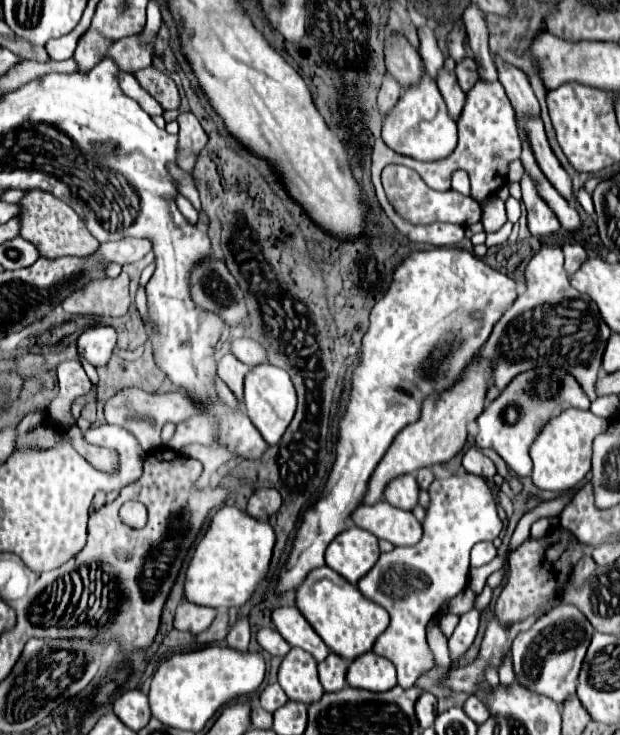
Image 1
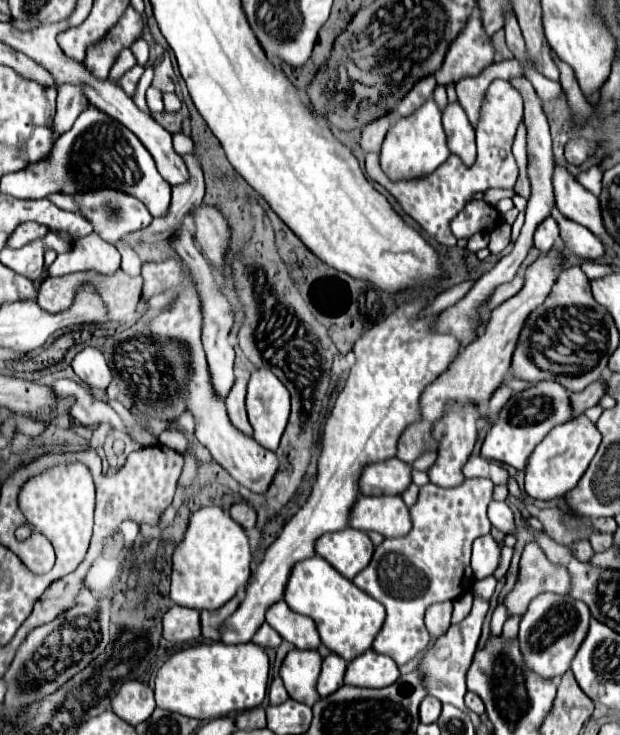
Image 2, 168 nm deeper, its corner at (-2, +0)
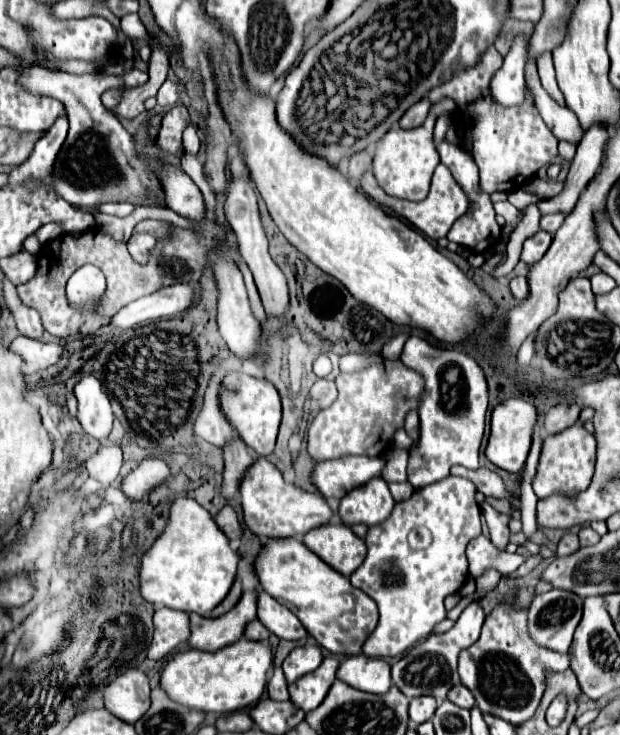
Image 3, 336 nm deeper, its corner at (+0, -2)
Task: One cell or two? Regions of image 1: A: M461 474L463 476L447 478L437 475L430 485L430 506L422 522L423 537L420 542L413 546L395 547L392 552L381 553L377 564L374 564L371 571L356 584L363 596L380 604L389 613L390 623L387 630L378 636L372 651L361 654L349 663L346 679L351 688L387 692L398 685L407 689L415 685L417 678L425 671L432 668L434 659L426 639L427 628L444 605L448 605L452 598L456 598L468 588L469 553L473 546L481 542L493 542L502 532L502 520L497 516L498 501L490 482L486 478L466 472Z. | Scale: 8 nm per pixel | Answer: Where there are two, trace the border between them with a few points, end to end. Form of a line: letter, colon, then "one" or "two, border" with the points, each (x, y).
A: two, border (371, 651), (383, 655), (394, 666), (397, 684)

